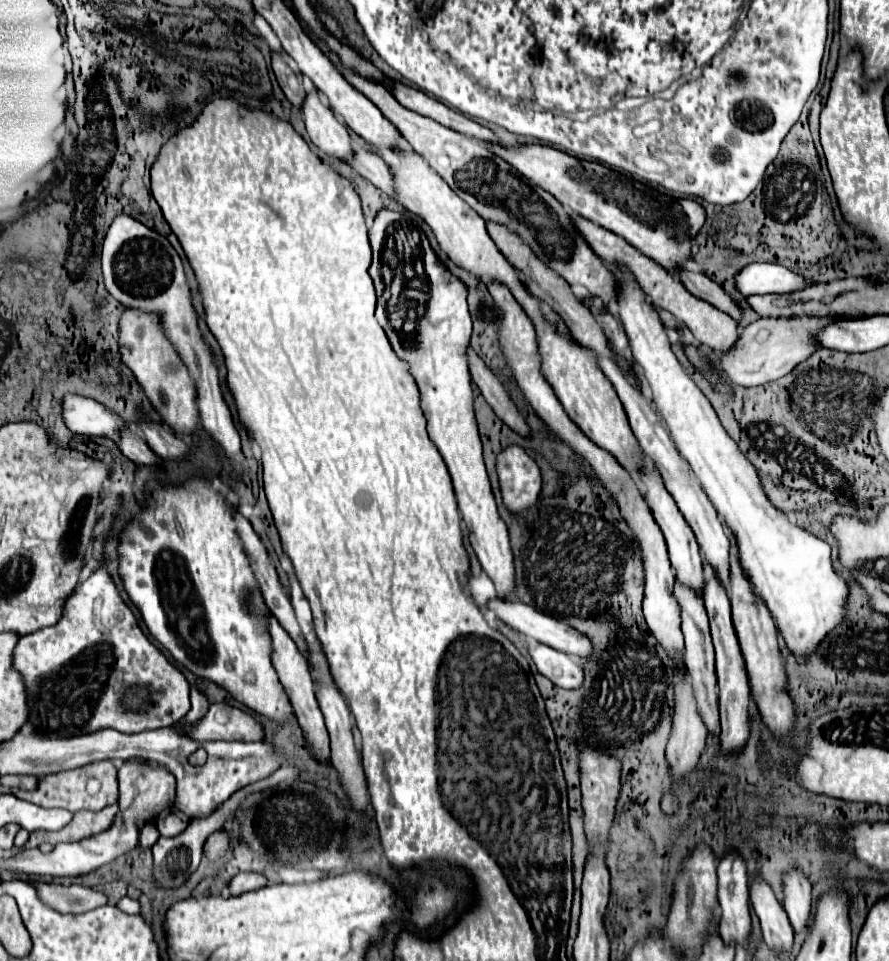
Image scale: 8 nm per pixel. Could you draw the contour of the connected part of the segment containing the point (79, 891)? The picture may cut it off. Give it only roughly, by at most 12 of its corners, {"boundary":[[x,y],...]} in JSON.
{"boundary":[[33,882],[41,902],[61,914],[107,904],[103,892],[79,884]]}

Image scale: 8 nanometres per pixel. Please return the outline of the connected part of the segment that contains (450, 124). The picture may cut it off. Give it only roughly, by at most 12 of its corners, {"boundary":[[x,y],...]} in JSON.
{"boundary":[[397,82],[389,92],[405,108],[435,122],[475,136],[499,142],[489,128],[465,118],[421,90]]}

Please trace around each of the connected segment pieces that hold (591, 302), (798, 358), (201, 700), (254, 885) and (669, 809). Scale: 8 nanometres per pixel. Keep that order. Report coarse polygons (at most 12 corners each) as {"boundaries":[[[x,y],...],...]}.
{"boundaries":[[[585,296],[581,300],[593,316],[609,312],[609,308],[593,298]],[[831,316],[761,318],[717,370],[733,386],[789,374]],[[191,688],[191,710],[177,726],[197,722],[209,708],[197,688]],[[243,872],[231,878],[227,890],[239,896],[267,884],[263,874]],[[667,790],[661,798],[663,814],[675,814],[677,796]]]}

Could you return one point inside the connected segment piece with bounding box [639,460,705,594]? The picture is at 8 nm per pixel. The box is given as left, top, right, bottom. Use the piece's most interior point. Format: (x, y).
(684, 552)

